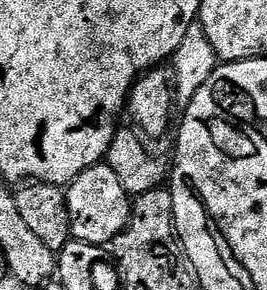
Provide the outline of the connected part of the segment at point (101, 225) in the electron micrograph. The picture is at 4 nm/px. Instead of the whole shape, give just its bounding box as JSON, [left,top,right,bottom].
[68,163,131,246]

